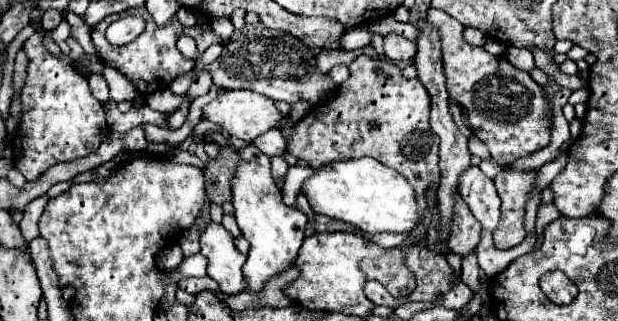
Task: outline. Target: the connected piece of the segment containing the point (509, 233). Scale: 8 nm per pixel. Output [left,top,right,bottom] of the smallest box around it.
[494,169,536,249]

